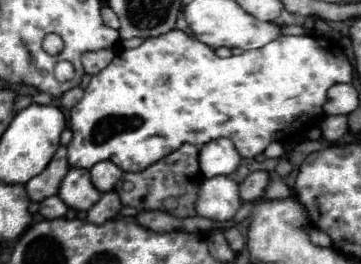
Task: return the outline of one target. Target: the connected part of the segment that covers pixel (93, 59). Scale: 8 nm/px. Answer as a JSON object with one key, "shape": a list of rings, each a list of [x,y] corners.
{"shape":[[[106,48],[106,50],[98,50],[98,52],[86,52],[82,56],[82,66],[86,70],[86,74],[98,74],[100,70],[104,70],[116,56],[114,48]]]}

